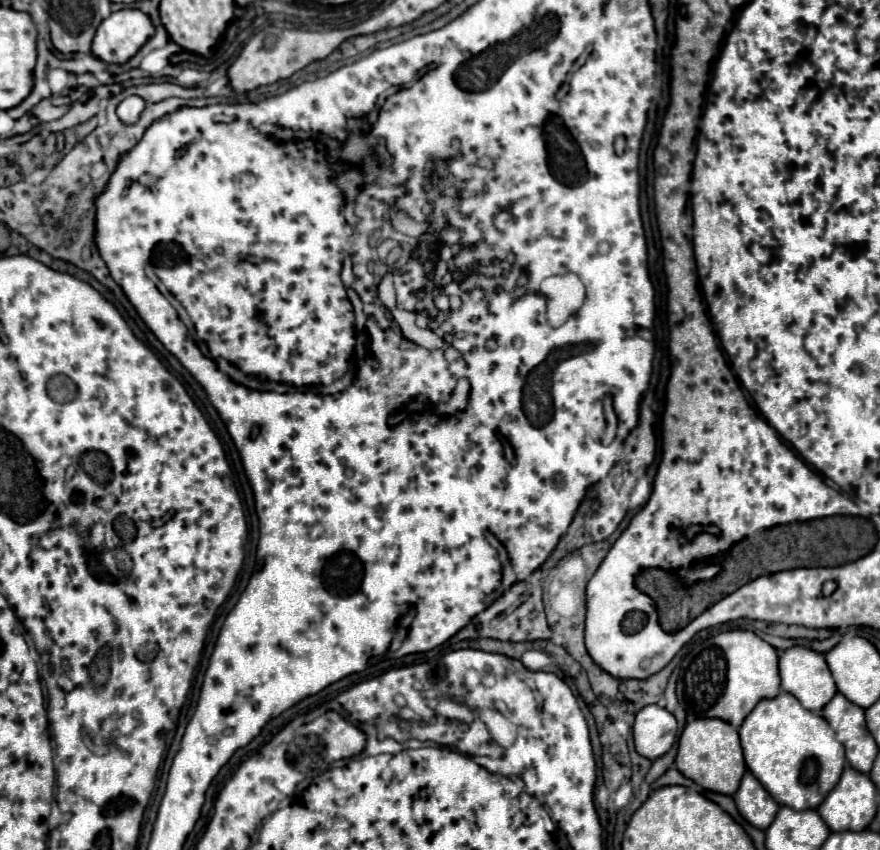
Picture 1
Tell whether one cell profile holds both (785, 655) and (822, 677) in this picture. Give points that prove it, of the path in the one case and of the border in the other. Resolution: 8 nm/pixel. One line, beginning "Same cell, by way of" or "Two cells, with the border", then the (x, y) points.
Same cell, by way of (801, 670)

